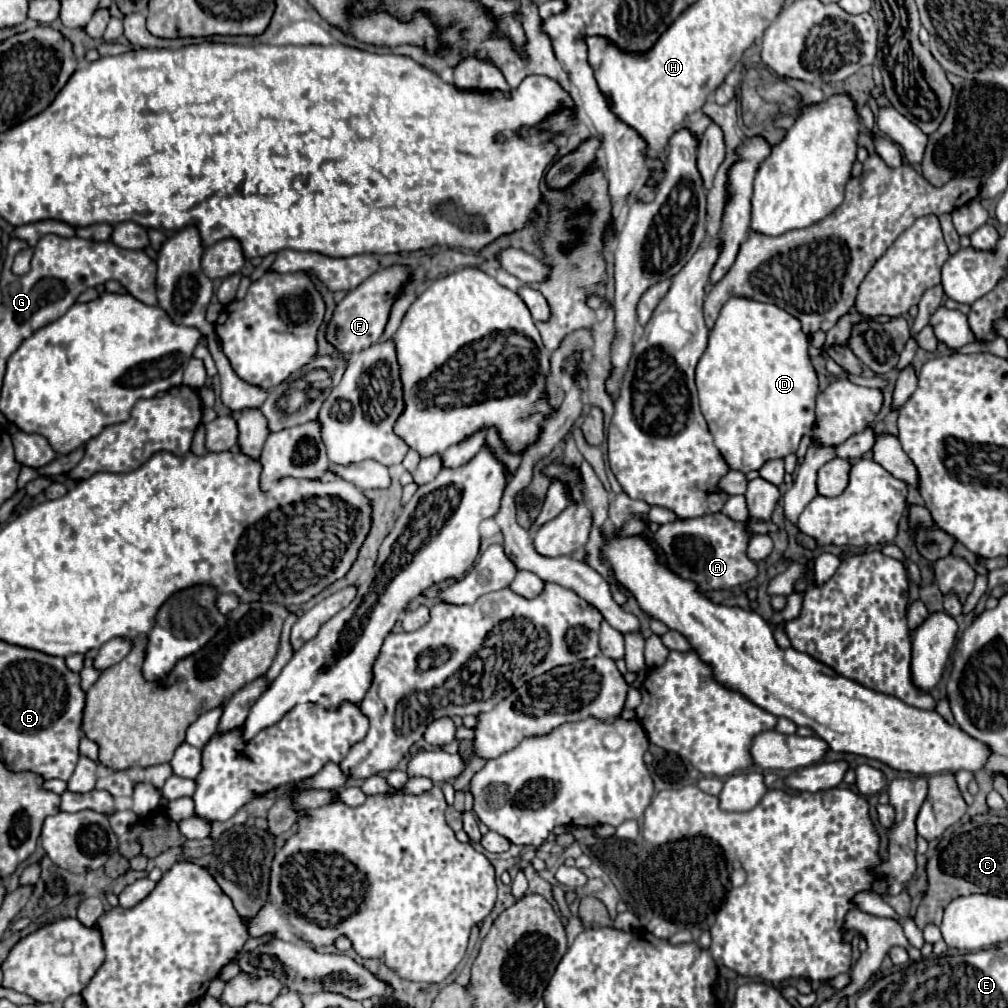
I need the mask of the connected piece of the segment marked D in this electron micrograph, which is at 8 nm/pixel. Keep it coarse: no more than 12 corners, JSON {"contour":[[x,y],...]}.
{"contour":[[731,297],[695,369],[713,445],[741,473],[815,421],[801,323]]}

